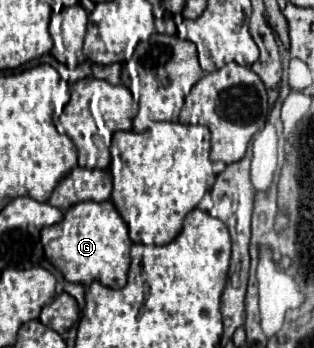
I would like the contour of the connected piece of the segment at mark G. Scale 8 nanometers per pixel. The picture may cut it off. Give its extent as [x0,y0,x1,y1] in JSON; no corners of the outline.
[42,202,130,288]

